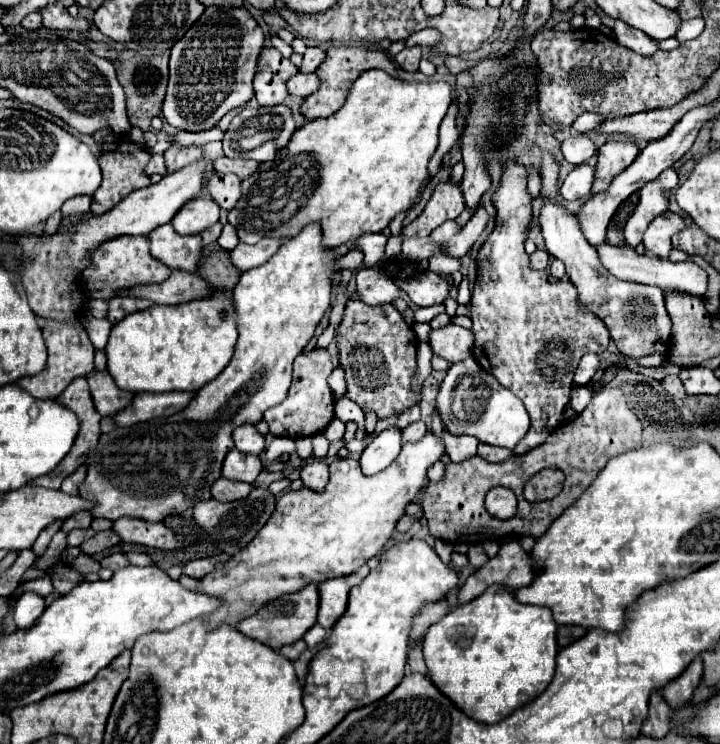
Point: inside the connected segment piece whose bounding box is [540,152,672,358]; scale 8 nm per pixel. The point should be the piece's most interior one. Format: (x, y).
(635, 315)

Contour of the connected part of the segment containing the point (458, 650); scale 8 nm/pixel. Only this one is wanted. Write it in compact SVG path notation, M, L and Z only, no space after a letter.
M490 586L472 602L456 606L440 622L430 626L422 640L422 652L428 666L428 678L446 694L446 698L450 698L468 718L482 724L496 724L516 708L540 696L548 688L548 682L552 682L558 654L556 624L552 622L552 612L548 608L520 604L504 586Z

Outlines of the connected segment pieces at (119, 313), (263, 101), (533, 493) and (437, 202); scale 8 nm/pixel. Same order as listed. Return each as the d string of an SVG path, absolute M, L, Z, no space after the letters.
M116 296L116 298L112 298L110 302L108 302L108 320L112 322L112 324L116 324L116 322L120 322L124 316L128 316L128 310L126 310L126 306L128 306L128 302L132 302L132 298L128 298L128 296Z
M264 44L258 56L258 70L254 78L254 92L260 106L276 106L286 96L286 80L298 72L298 68L284 58L274 46Z
M546 468L540 470L536 476L532 476L526 482L524 488L524 498L528 502L542 502L542 500L552 500L554 496L560 494L564 484L564 472L558 468Z
M442 182L430 196L424 212L414 222L402 228L402 236L404 238L430 236L430 232L442 226L446 220L458 218L462 210L464 210L464 198L460 194L460 186Z

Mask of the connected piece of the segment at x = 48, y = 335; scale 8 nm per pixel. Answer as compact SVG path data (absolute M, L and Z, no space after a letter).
M48 322L42 328L42 332L44 332L46 348L48 348L46 368L40 374L20 378L16 384L20 388L24 388L28 394L32 394L34 398L40 398L40 400L56 400L74 378L88 376L94 370L94 346L92 346L86 330L82 326L78 328L76 324Z

